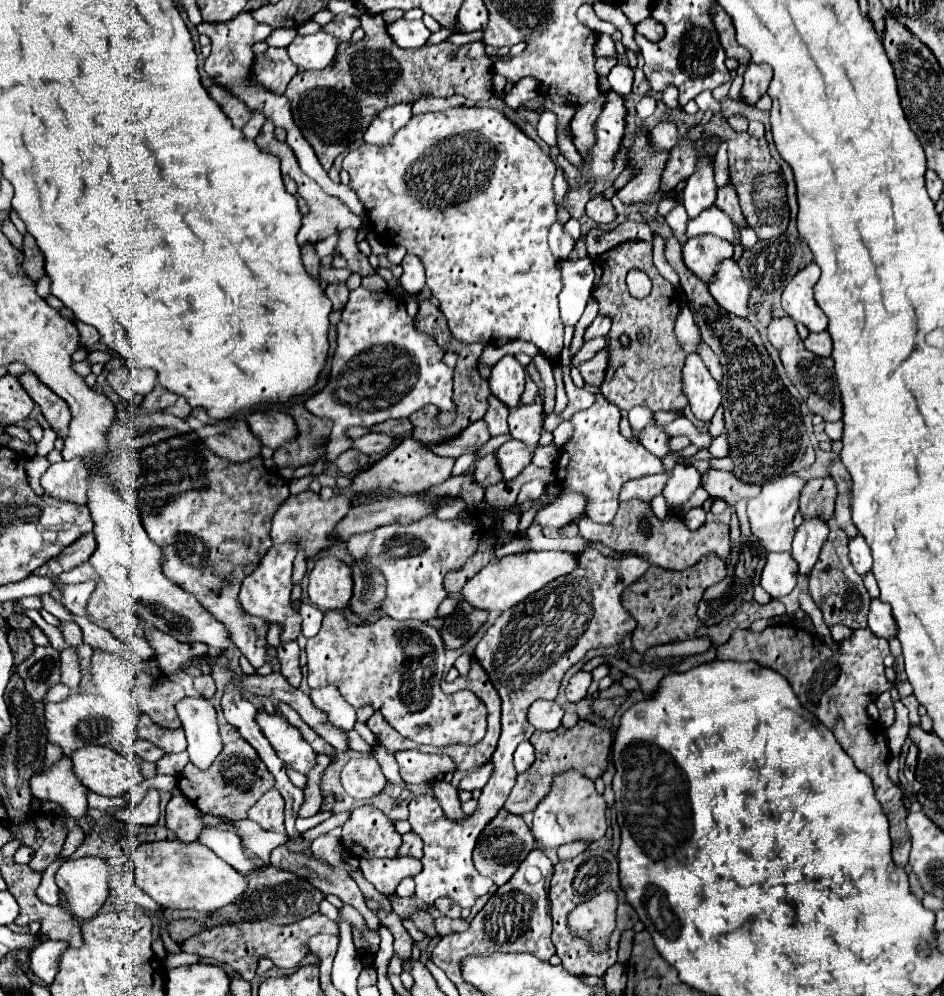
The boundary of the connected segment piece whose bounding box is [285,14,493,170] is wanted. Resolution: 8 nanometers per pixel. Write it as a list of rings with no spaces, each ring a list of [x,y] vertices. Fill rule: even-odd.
[[[365,14],[361,20],[365,38],[361,42],[343,42],[343,46],[337,48],[337,56],[331,66],[293,76],[285,90],[295,124],[313,146],[325,170],[331,168],[333,160],[343,150],[363,138],[371,120],[391,104],[403,100],[415,102],[421,96],[447,98],[461,94],[469,102],[485,102],[493,96],[493,60],[485,54],[485,46],[481,42],[465,46],[441,42],[435,46],[403,50],[387,36],[385,26],[379,22],[383,22],[379,14]]]

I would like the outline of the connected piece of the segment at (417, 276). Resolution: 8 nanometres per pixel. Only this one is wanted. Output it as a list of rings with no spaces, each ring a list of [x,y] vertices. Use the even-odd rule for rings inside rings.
[[[407,254],[401,262],[403,266],[403,274],[401,274],[401,286],[411,292],[417,294],[423,290],[425,286],[425,268],[421,264],[421,258],[415,254]]]

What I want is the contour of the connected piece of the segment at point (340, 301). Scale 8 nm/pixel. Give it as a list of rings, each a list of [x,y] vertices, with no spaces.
[[[339,282],[339,284],[329,284],[329,286],[325,288],[325,296],[333,302],[333,310],[339,310],[339,308],[347,302],[349,290],[347,290],[347,286],[345,286],[343,282]]]

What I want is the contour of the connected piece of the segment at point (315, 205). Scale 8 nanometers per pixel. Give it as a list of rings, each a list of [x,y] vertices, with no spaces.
[[[265,120],[265,124],[263,124],[261,132],[257,134],[255,142],[257,142],[257,146],[259,146],[261,150],[267,150],[267,152],[271,152],[271,154],[275,154],[275,156],[281,158],[281,172],[283,172],[283,174],[289,174],[289,176],[297,182],[297,186],[299,186],[297,194],[309,204],[309,210],[311,210],[311,212],[309,212],[307,216],[303,216],[303,226],[301,226],[299,236],[297,236],[299,244],[303,246],[303,244],[307,244],[307,242],[311,242],[311,244],[321,242],[321,240],[325,240],[329,234],[333,234],[333,232],[337,232],[337,230],[341,232],[341,230],[345,230],[345,228],[361,228],[361,220],[359,220],[339,198],[325,194],[325,192],[319,188],[319,184],[317,184],[313,178],[309,178],[309,176],[299,168],[293,150],[287,148],[285,142],[279,142],[279,140],[275,138],[273,130],[275,130],[273,122],[271,122],[271,120]]]

